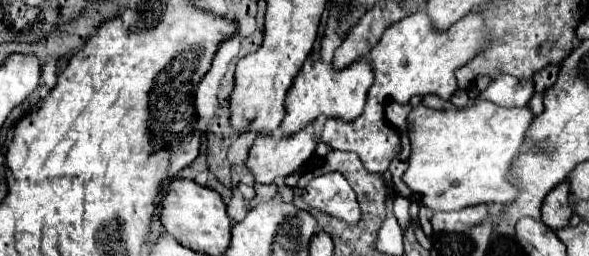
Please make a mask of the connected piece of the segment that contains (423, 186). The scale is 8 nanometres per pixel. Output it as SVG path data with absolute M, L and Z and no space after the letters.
M479 99L465 109L431 109L427 105L417 105L411 109L407 117L409 139L411 139L411 159L409 167L403 173L403 181L409 185L413 195L417 195L419 203L425 203L431 211L457 211L471 205L505 205L513 203L513 199L521 193L521 189L509 181L509 173L513 167L519 149L527 141L527 131L533 123L535 115L529 107L501 107L487 99Z

